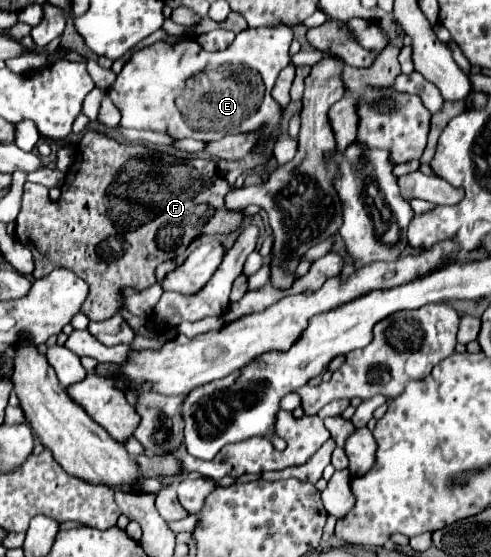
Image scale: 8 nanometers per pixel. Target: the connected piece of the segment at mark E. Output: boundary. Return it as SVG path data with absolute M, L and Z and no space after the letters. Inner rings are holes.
M278 24L268 28L246 28L220 52L206 52L194 40L178 44L158 40L130 56L108 90L108 96L120 110L120 124L124 128L156 130L174 140L196 138L202 142L212 142L230 134L258 132L252 154L264 156L266 142L278 132L284 116L284 108L272 98L272 88L280 70L290 64L288 50L292 38L292 28ZM178 108L182 114L178 114Z

